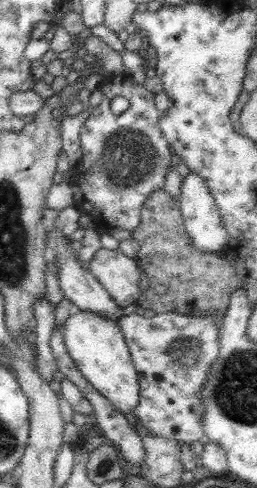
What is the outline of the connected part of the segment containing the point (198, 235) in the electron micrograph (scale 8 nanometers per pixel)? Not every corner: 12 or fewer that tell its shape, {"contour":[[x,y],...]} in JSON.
{"contour":[[196,172],[178,204],[184,230],[202,252],[218,253],[229,236]]}

